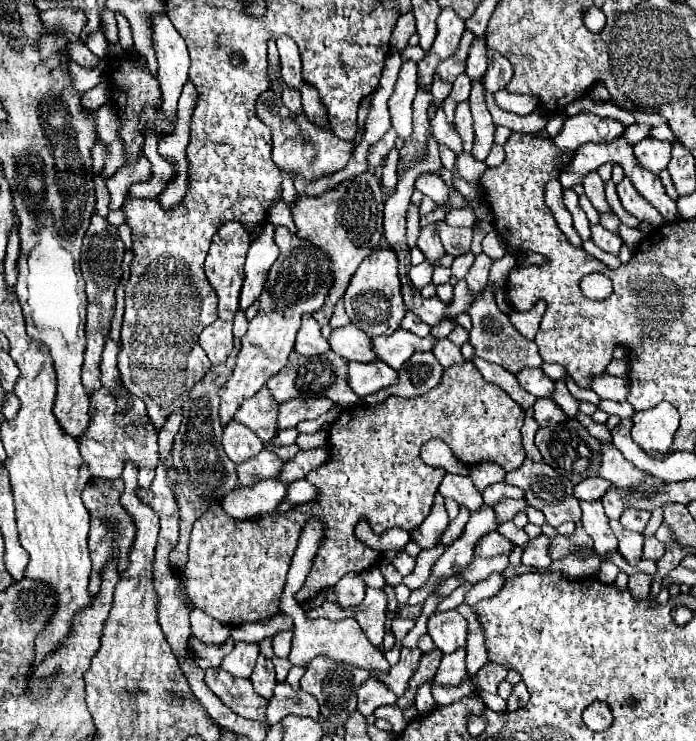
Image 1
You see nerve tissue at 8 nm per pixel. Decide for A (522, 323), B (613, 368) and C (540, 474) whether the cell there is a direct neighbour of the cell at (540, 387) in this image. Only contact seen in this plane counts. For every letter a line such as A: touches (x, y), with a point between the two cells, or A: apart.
A: apart
B: apart
C: apart

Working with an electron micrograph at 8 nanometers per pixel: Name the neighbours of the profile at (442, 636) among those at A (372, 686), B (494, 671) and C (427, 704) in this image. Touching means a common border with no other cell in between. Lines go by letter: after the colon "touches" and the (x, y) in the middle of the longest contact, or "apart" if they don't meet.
A: apart
B: apart
C: apart

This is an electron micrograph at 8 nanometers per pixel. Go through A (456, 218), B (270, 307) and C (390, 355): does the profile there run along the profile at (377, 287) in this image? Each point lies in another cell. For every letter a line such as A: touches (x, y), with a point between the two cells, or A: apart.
A: apart
B: apart
C: touches (387, 335)

